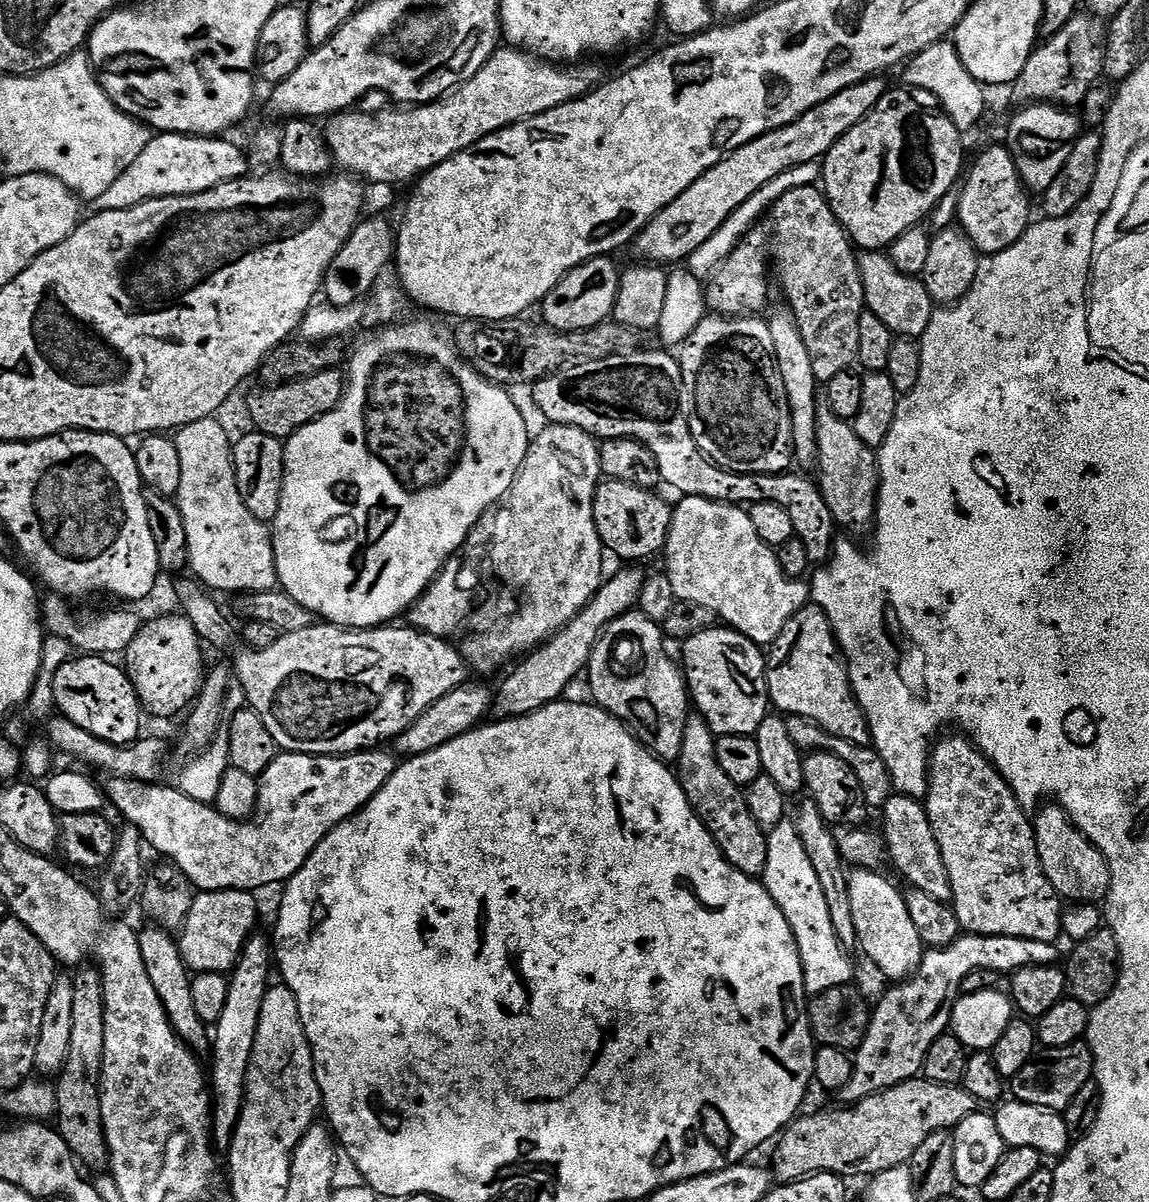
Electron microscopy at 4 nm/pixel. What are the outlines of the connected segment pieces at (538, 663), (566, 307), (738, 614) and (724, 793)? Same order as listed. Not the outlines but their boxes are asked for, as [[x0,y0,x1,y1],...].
[[494,566,646,718],[542,255,622,332],[662,496,809,645],[674,715,768,878]]

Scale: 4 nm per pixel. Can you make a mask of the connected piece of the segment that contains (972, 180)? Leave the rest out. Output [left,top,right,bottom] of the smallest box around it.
[957,143,1033,256]

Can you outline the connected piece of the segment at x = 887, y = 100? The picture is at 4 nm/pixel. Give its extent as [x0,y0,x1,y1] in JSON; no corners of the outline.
[822,88,966,251]

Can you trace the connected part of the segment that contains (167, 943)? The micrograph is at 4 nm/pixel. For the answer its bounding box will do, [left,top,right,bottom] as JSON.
[138,927,210,1054]

